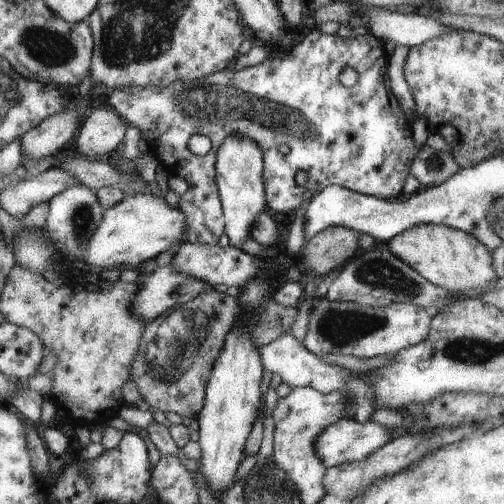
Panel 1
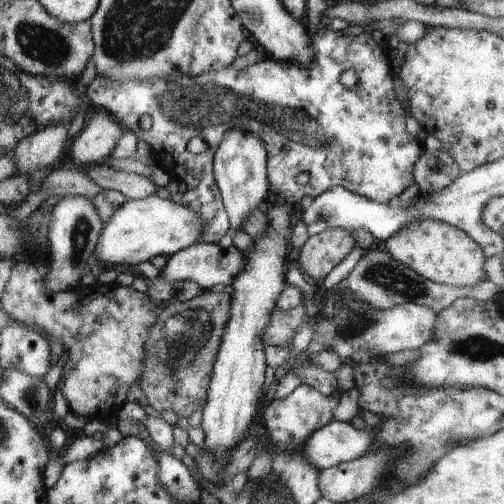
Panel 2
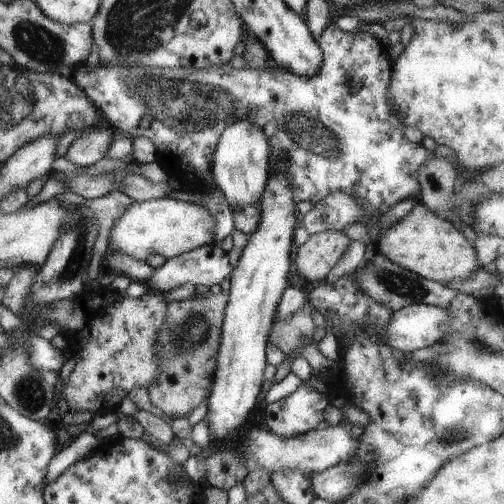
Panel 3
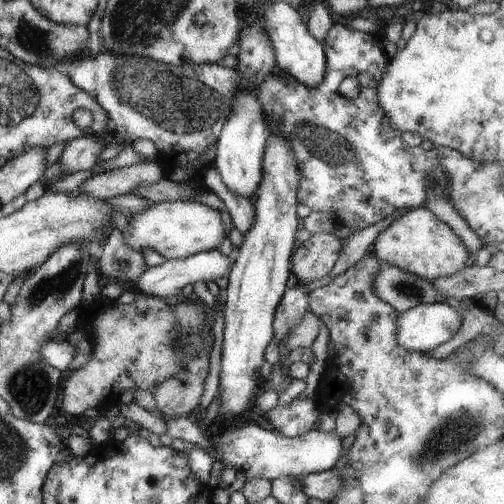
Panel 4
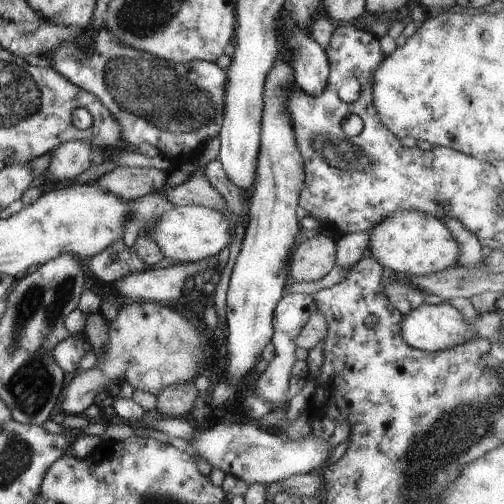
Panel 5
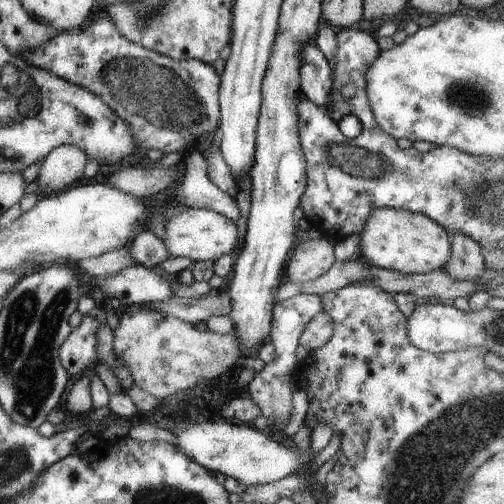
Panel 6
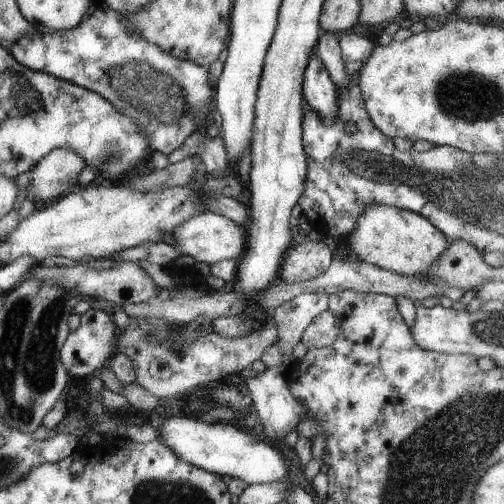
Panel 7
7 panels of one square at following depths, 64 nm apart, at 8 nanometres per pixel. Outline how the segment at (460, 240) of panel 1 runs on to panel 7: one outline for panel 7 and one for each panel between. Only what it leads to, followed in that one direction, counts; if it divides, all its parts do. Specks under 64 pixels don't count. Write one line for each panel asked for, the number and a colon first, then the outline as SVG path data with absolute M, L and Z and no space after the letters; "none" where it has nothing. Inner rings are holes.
2: M419 218L415 222L405 224L405 228L399 228L399 232L393 232L393 236L389 236L383 244L397 262L415 270L419 276L431 282L455 288L471 288L487 280L483 272L483 262L487 260L485 252L475 240L471 240L469 234L451 224Z
3: M415 202L411 212L403 216L403 220L395 222L393 228L383 232L383 236L377 240L377 246L379 254L389 258L391 262L439 284L447 284L453 280L467 280L471 278L471 274L475 274L475 270L479 270L477 248L463 236L459 228L439 218L421 202Z
4: M411 208L395 218L385 230L379 232L377 240L373 242L373 252L381 264L399 268L429 282L451 276L461 268L469 266L469 252L463 240L451 230L449 224L441 222L427 208Z
5: M391 212L369 230L371 258L375 258L383 270L391 270L401 276L429 276L445 268L457 266L459 244L451 236L451 230L435 216L425 212Z
6: M379 208L369 214L359 234L359 258L375 268L393 270L405 276L429 274L439 270L451 254L451 234L425 214L413 214L397 208Z
7: M369 206L355 224L355 230L345 238L345 244L351 252L351 258L363 260L381 270L399 274L399 276L421 276L431 264L435 264L445 248L449 246L447 238L423 216L399 210L391 206Z

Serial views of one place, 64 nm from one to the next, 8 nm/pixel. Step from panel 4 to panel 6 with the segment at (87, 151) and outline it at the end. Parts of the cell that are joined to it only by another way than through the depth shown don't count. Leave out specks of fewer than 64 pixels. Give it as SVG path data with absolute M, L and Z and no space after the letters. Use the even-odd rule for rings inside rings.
M59 146L51 150L39 166L35 186L37 192L57 194L63 186L79 184L83 180L83 168L89 156L77 146Z

